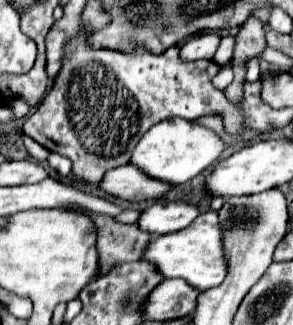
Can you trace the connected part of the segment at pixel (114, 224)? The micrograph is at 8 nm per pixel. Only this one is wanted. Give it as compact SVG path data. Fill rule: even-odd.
M87 213L89 219L99 229L97 239L97 253L99 253L99 271L97 275L103 277L119 263L137 261L141 257L141 249L149 243L149 233L141 233L137 225L123 225L109 215L103 213Z

